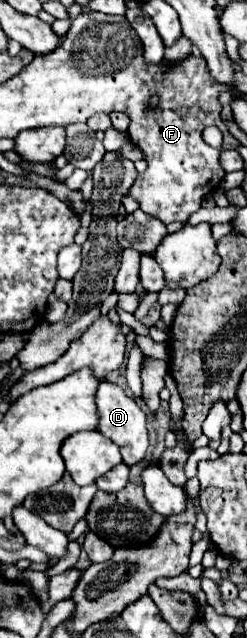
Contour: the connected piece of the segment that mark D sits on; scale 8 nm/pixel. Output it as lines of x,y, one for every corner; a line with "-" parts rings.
102,381
96,391
96,407
98,407
98,431
120,447
124,463
134,465
142,461
148,449
148,435
146,435
146,415
136,405
136,401
128,397
118,383

